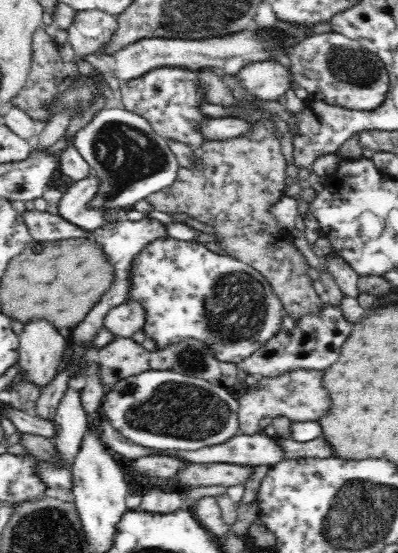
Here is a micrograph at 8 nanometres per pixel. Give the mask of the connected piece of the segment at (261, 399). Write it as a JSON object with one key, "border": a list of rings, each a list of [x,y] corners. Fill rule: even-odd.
{"border":[[[289,370],[275,378],[260,378],[260,385],[256,391],[250,391],[239,399],[238,422],[240,431],[244,435],[257,434],[262,417],[278,417],[284,415],[290,421],[317,421],[328,411],[330,397],[323,388],[323,370]]]}

